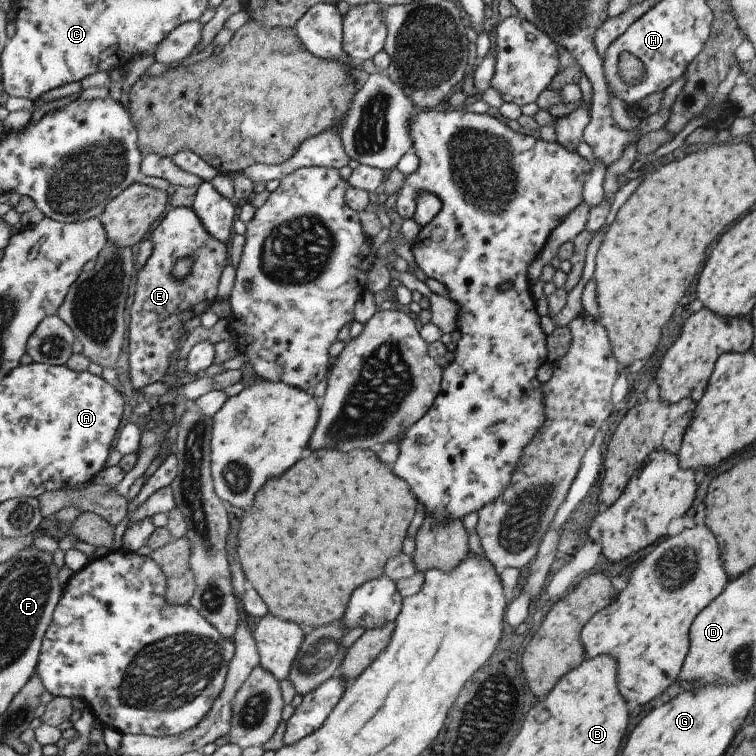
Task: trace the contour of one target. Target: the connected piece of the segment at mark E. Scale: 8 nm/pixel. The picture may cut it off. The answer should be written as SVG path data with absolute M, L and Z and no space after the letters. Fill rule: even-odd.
M173 207L162 216L159 225L151 232L152 253L145 264L133 275L135 292L130 307L128 333L129 355L128 370L132 388L142 388L147 384L159 382L169 368L171 356L179 349L178 340L185 334L183 322L189 322L193 316L199 316L215 301L217 282L221 270L226 266L225 243L216 241L202 226L201 221L191 207ZM179 259L192 259L188 275L184 279L174 279L170 273Z

